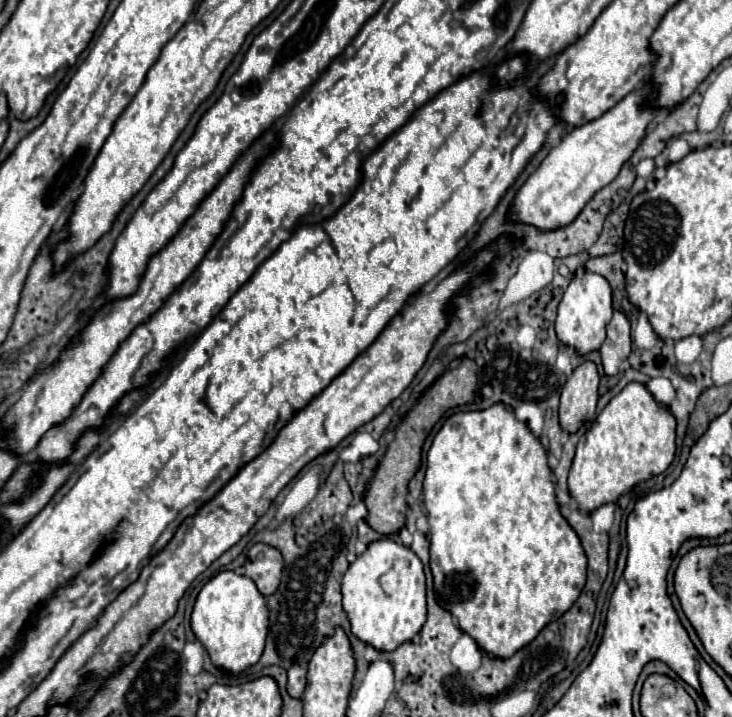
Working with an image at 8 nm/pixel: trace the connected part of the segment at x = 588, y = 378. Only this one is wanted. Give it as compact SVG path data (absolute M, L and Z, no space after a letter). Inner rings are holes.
M584 360L562 388L560 398L560 426L576 432L584 422L594 418L598 402L598 368L592 360Z

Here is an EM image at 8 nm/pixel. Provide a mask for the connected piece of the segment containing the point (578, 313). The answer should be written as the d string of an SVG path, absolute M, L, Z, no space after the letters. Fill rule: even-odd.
M580 272L574 276L570 286L564 292L564 298L558 306L556 334L562 344L574 346L580 354L598 350L606 338L606 324L612 318L612 288L594 272Z

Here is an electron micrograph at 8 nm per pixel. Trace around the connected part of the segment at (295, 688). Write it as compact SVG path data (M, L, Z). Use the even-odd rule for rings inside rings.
M294 664L288 670L288 694L294 698L302 698L306 686L306 670L300 664Z

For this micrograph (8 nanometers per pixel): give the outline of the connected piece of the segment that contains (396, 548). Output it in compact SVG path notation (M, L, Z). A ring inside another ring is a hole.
M388 538L368 544L366 552L360 554L356 562L350 564L342 580L342 596L344 596L344 610L348 612L352 624L352 632L362 642L372 644L376 650L392 652L402 642L412 640L426 622L426 578L424 578L422 562L408 546Z

